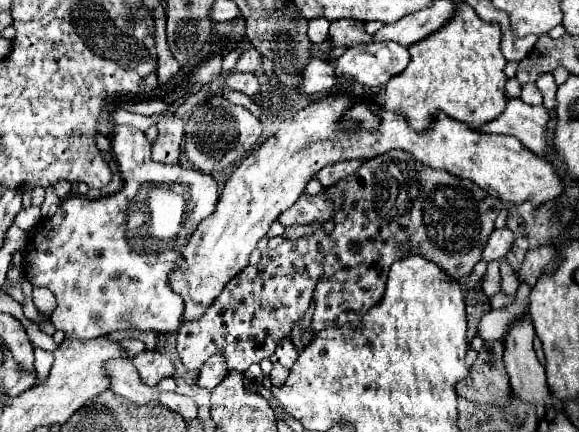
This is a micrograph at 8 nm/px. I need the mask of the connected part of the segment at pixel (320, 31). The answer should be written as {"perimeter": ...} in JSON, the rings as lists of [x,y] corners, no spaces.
{"perimeter":[[[316,18],[316,20],[310,20],[310,26],[308,26],[308,36],[314,44],[322,44],[326,38],[328,38],[328,28],[330,28],[330,22],[324,20],[324,18]]]}

